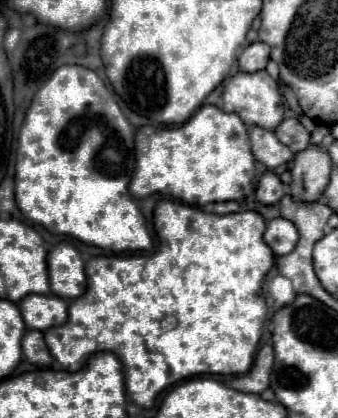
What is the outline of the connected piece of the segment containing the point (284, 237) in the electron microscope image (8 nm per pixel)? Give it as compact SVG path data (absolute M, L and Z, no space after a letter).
M274 218L266 226L264 242L274 250L276 256L288 254L290 250L294 250L296 242L298 242L298 230L290 220Z

